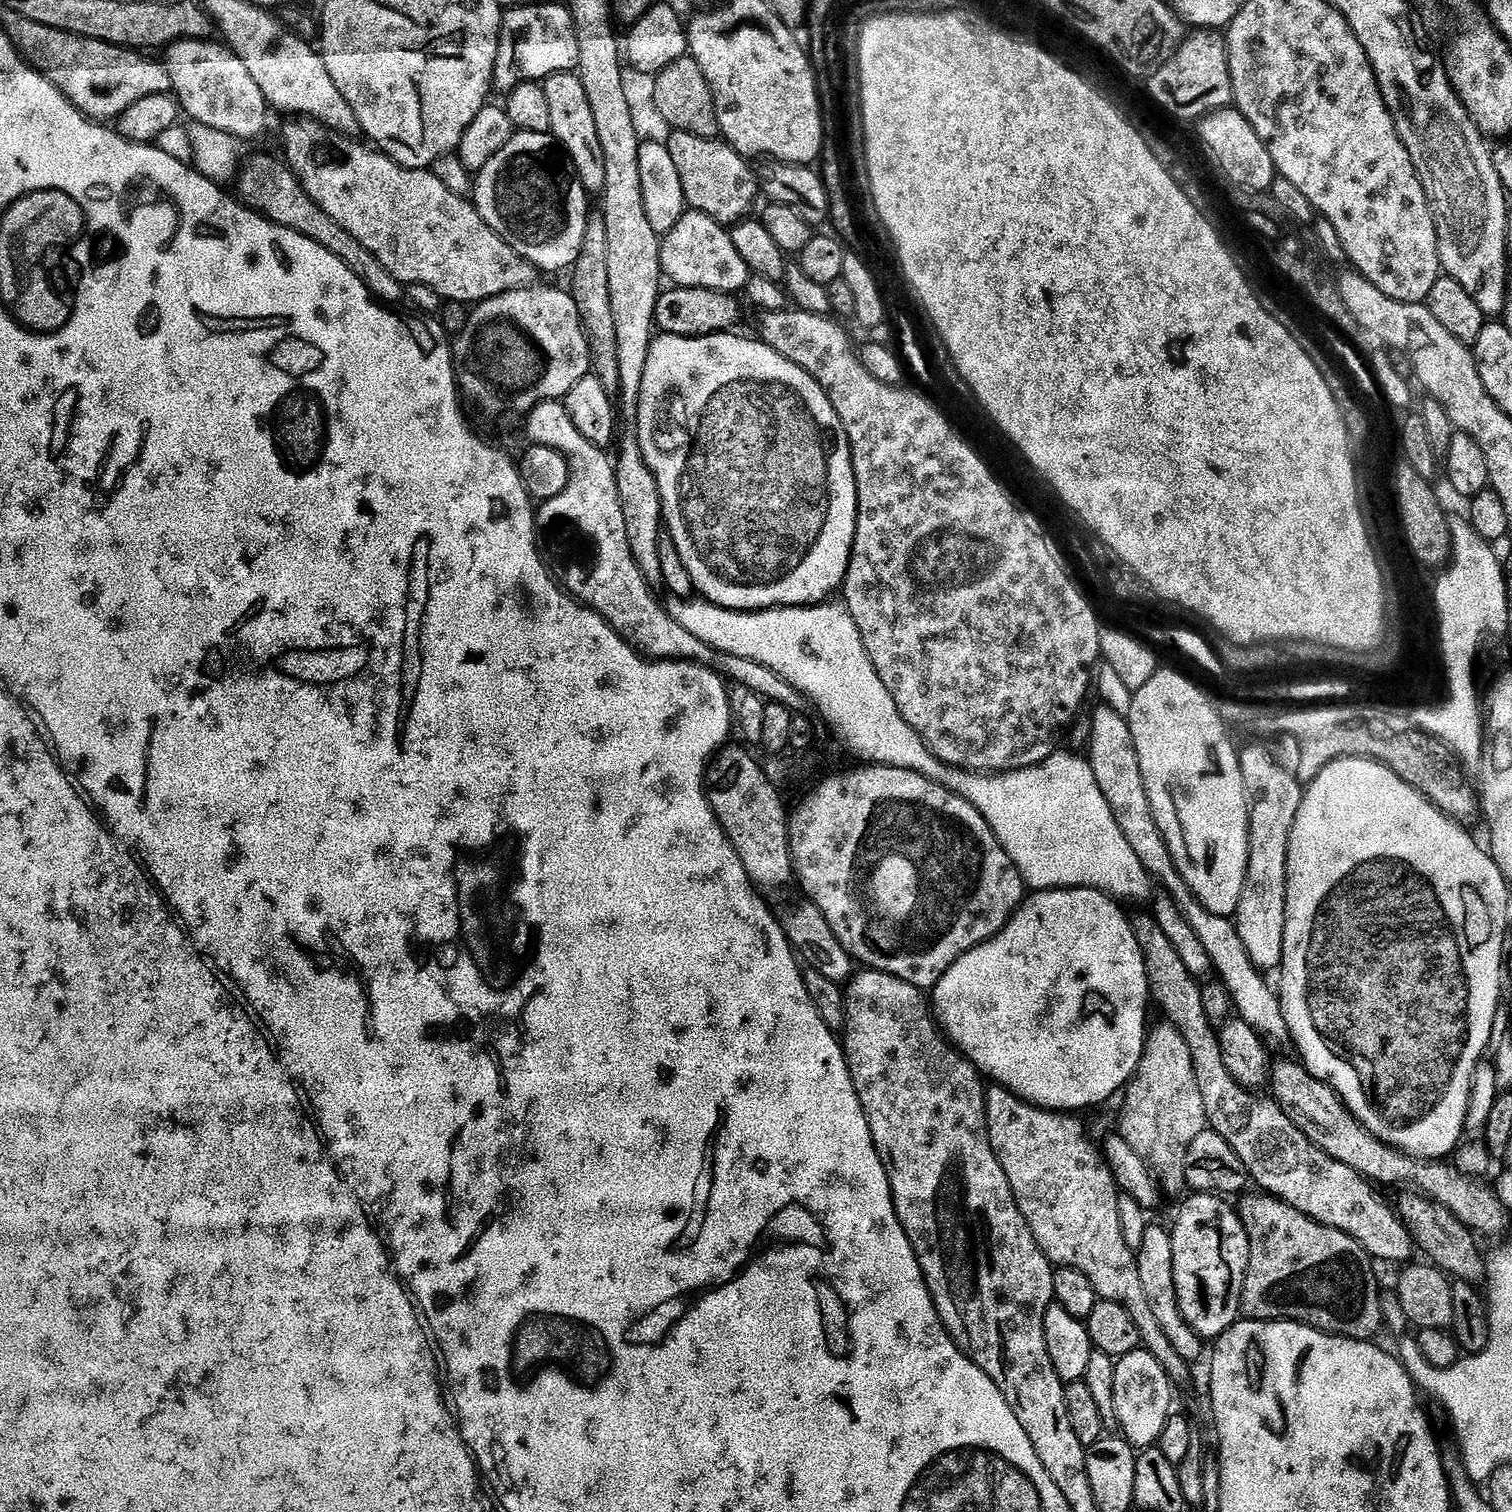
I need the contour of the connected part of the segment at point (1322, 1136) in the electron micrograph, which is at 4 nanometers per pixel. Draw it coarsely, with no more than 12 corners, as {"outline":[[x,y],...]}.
{"outline":[[1303,1063],[1271,1065],[1270,1096],[1330,1158],[1413,1185],[1477,1237],[1505,1235],[1495,1191],[1451,1163],[1374,1138]]}

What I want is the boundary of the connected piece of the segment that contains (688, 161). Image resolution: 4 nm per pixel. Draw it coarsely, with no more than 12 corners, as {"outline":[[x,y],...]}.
{"outline":[[723,139],[666,143],[687,207],[725,226],[749,215],[760,181]]}

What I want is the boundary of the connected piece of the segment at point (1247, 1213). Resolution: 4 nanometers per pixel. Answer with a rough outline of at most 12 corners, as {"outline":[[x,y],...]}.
{"outline":[[1239,1197],[1241,1313],[1375,1341],[1367,1250],[1284,1200]]}

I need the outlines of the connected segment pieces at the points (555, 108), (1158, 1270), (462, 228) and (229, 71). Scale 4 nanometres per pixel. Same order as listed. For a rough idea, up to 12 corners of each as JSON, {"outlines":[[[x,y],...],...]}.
{"outlines":[[[575,71],[543,81],[551,135],[589,194],[603,193],[606,158]],[[1149,1223],[1135,1251],[1142,1294],[1174,1350],[1205,1359],[1179,1308],[1172,1234]],[[311,118],[300,185],[398,282],[475,306],[538,269],[422,168]],[[223,43],[166,49],[189,121],[248,142],[270,109]]]}

